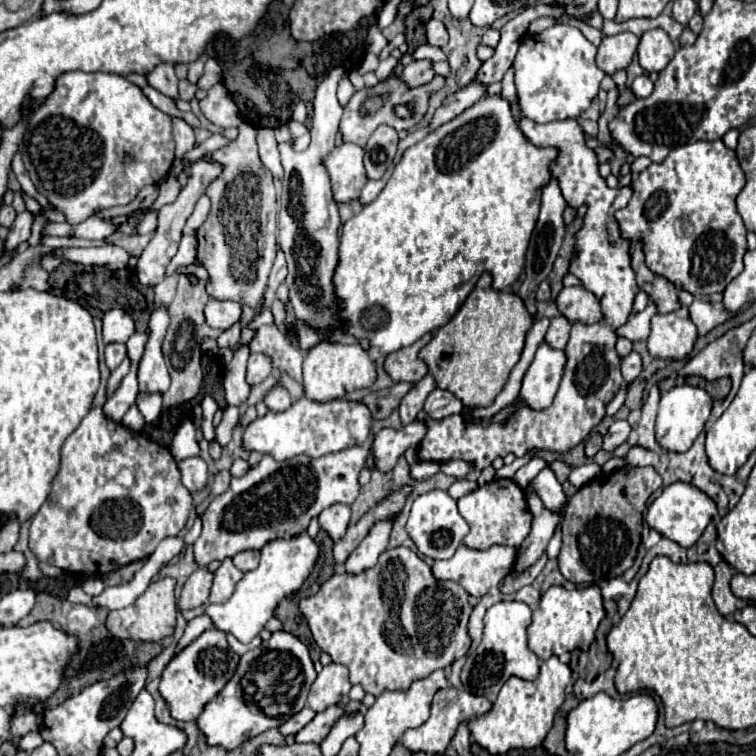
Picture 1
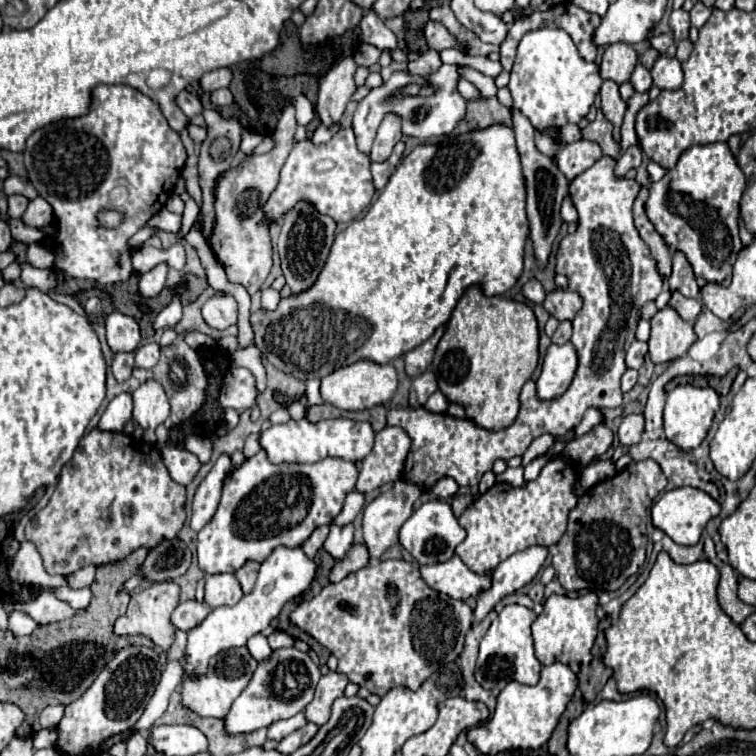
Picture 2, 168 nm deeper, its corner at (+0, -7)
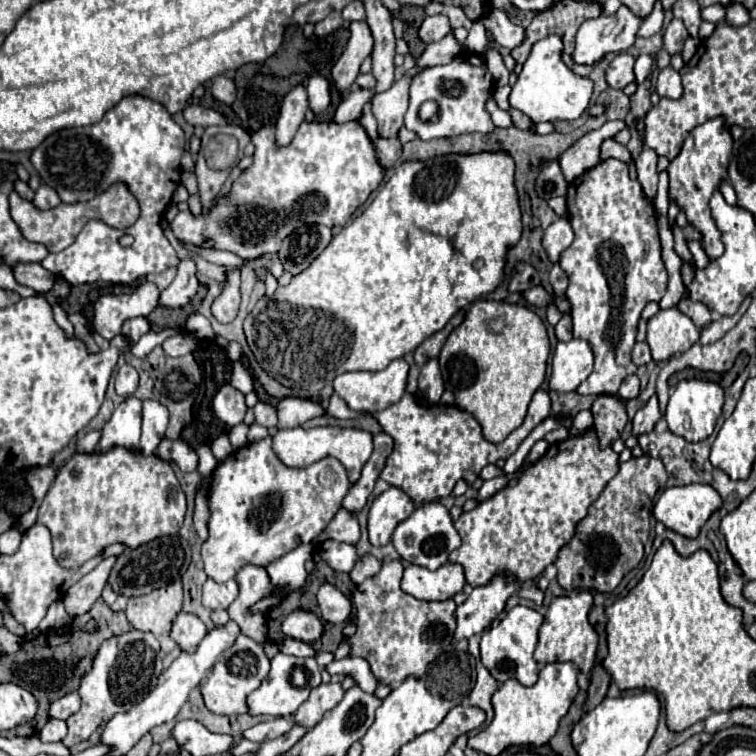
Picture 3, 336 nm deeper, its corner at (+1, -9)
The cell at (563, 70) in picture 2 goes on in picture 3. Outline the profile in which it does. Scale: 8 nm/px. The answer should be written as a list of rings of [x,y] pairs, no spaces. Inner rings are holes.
[[[550,35],[538,43],[534,43],[528,61],[518,75],[518,81],[510,93],[510,105],[522,113],[526,113],[532,121],[558,121],[558,119],[578,119],[592,97],[592,81],[588,77],[578,77],[560,61],[562,41],[556,35]]]

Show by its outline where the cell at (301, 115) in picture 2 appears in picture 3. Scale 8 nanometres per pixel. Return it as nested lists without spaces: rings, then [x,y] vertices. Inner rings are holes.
[[[312,75],[306,89],[308,89],[308,97],[310,97],[310,109],[314,113],[322,113],[332,101],[332,85],[330,85],[330,81],[324,79],[322,75]]]

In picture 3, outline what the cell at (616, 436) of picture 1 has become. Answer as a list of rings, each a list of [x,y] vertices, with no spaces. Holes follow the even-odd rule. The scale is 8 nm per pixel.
[[[652,395],[650,401],[636,413],[634,417],[634,435],[642,435],[642,433],[650,433],[654,429],[654,425],[660,419],[660,407],[658,407],[658,395]]]

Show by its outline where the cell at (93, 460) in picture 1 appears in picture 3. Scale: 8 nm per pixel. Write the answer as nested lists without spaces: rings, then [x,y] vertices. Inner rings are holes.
[[[114,447],[102,455],[74,455],[46,493],[36,521],[50,529],[56,561],[78,569],[116,541],[136,549],[156,537],[178,535],[184,513],[186,497],[168,461]]]

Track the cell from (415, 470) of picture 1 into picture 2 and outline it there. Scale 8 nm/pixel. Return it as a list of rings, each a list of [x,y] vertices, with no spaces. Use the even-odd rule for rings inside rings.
[[[399,479],[393,489],[381,493],[377,499],[373,499],[363,513],[363,537],[365,537],[365,545],[367,551],[371,555],[371,559],[379,559],[387,549],[391,549],[397,539],[399,539],[399,527],[403,527],[403,523],[409,519],[411,511],[413,511],[413,503],[423,495],[423,491],[419,491],[419,487],[415,487],[415,483],[403,483],[403,479]]]

